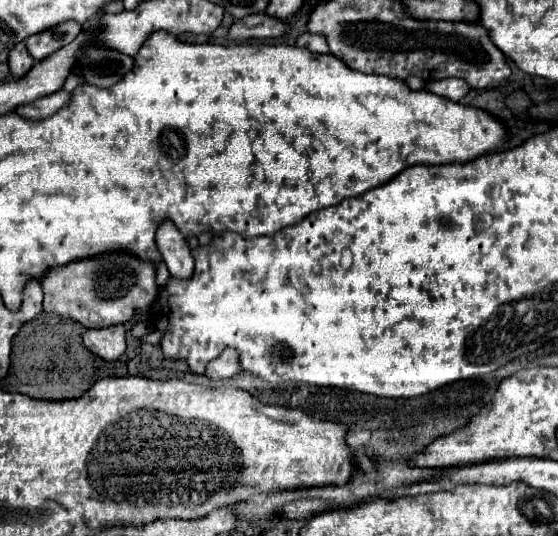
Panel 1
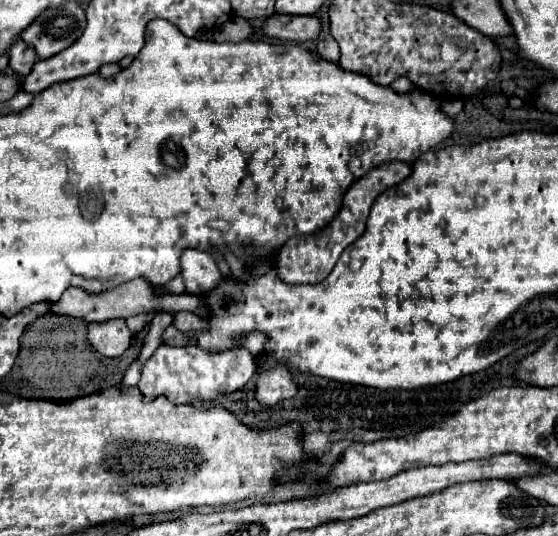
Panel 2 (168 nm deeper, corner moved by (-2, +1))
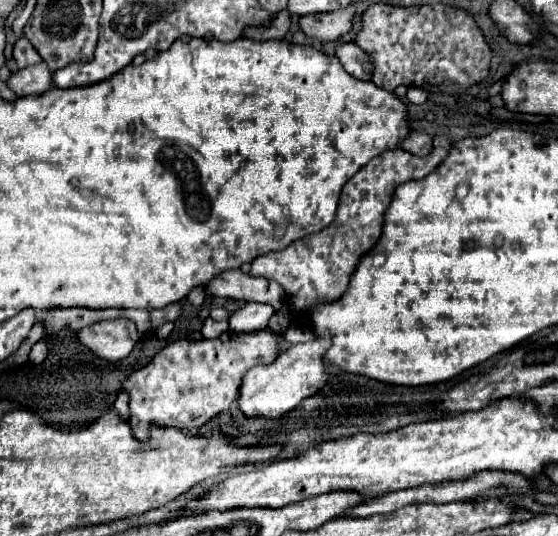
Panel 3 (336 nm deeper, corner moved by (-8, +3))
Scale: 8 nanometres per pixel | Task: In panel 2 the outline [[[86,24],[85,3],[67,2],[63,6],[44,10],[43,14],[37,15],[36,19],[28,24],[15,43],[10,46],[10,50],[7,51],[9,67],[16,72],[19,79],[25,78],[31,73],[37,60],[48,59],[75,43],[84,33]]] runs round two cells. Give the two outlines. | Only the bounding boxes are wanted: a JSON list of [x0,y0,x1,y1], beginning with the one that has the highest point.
[[19,2,86,60],[7,38,37,79]]

